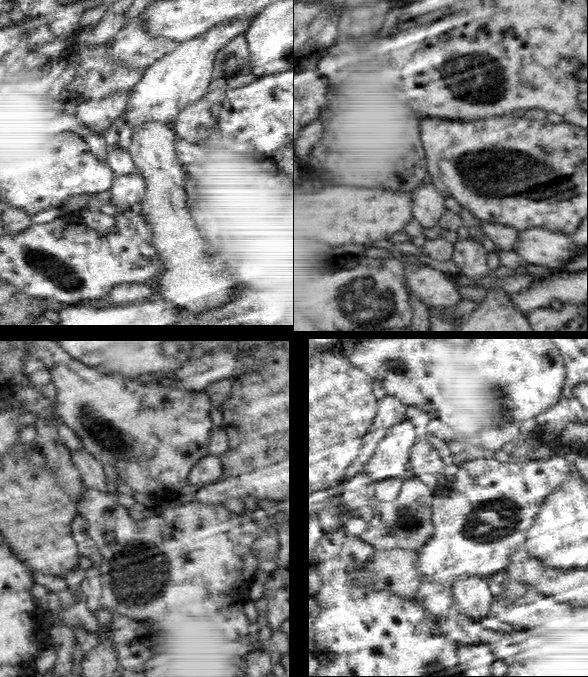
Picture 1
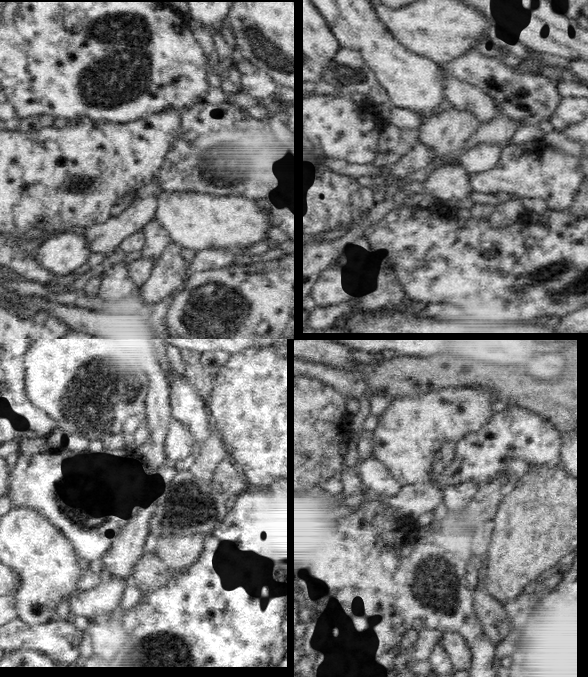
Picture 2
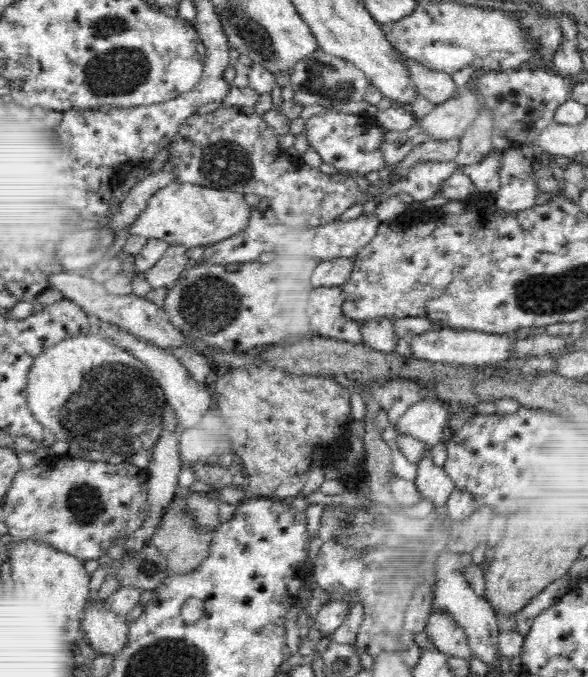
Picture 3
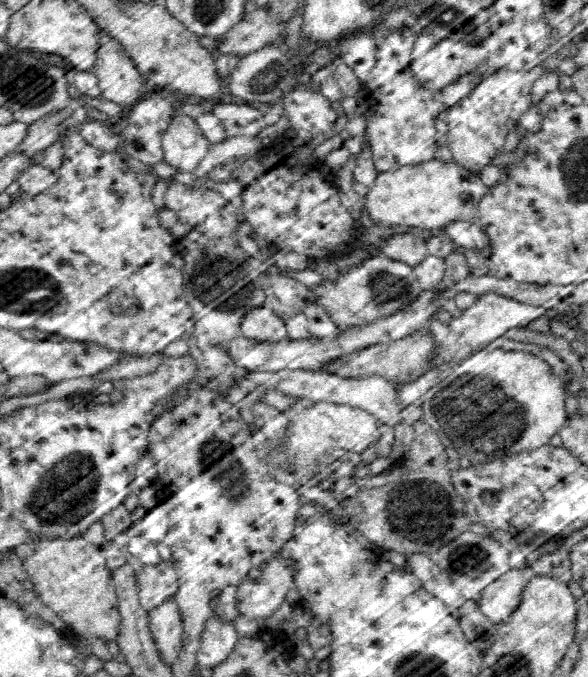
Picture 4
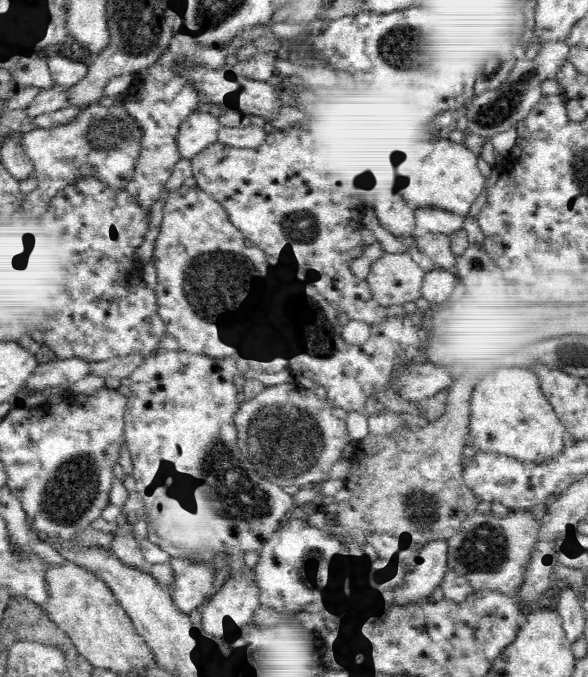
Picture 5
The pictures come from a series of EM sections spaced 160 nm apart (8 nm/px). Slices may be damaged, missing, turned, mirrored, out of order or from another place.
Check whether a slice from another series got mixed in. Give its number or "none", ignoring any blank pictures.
none

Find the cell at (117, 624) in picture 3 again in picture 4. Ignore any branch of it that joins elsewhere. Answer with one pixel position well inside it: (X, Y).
(499, 601)

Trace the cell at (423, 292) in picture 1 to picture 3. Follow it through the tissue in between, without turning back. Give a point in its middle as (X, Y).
(165, 273)

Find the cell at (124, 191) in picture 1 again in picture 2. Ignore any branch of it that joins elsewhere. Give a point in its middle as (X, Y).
(450, 183)

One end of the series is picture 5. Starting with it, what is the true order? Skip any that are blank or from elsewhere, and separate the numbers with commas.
5, 4, 3, 2, 1

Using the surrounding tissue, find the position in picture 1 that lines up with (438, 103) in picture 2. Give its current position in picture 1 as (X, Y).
(156, 95)

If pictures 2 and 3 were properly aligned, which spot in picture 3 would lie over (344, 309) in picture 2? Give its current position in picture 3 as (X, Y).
(335, 315)

